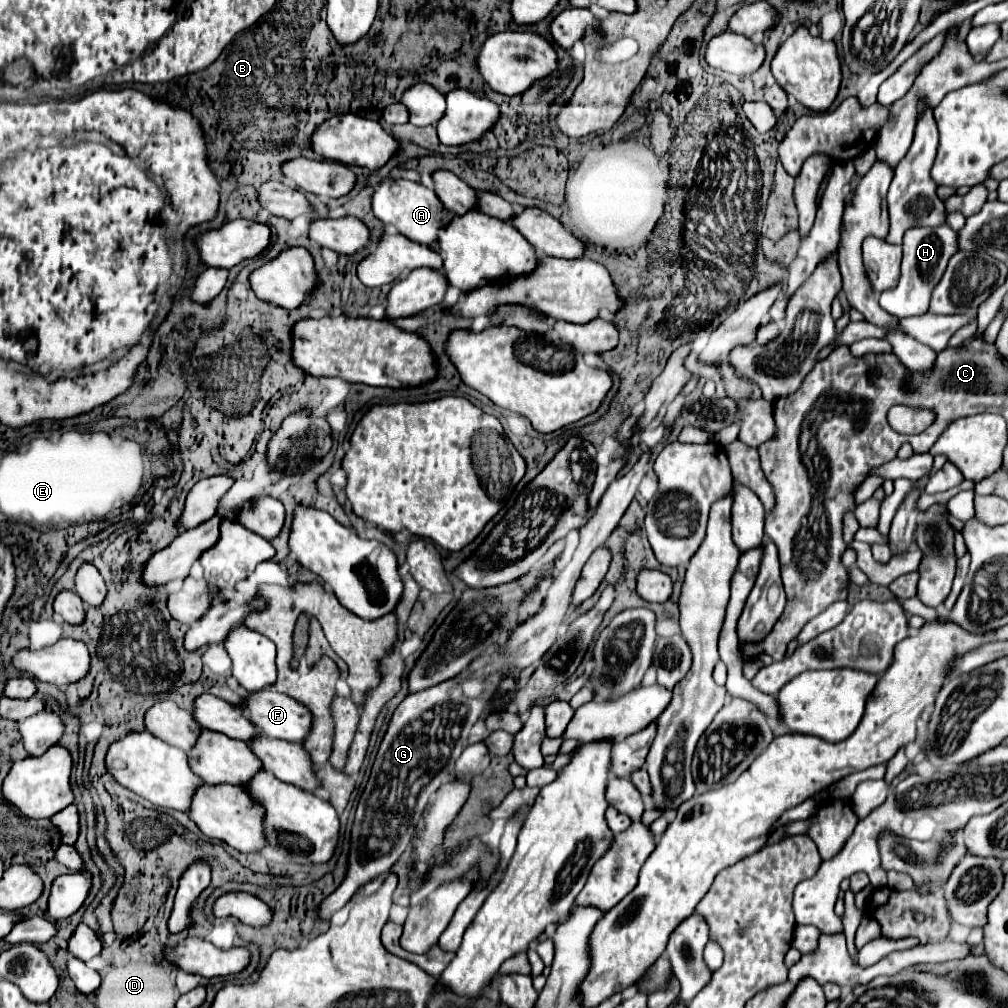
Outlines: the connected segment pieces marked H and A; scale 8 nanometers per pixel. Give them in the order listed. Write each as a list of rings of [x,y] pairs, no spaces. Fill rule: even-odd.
[[[949,225],[939,227],[911,227],[905,233],[903,239],[903,263],[901,263],[901,279],[895,289],[889,289],[881,293],[879,305],[897,317],[911,317],[911,315],[923,315],[927,313],[931,289],[939,283],[939,277],[943,275],[943,269],[947,267],[947,261],[953,257],[953,253],[959,251],[959,235]]]
[[[397,179],[393,183],[381,181],[379,187],[371,195],[371,209],[377,219],[393,225],[401,235],[409,237],[411,241],[423,243],[423,245],[433,245],[437,241],[439,229],[443,229],[445,223],[453,217],[451,213],[443,209],[441,201],[431,189],[423,187],[421,183],[405,181],[405,179]]]

